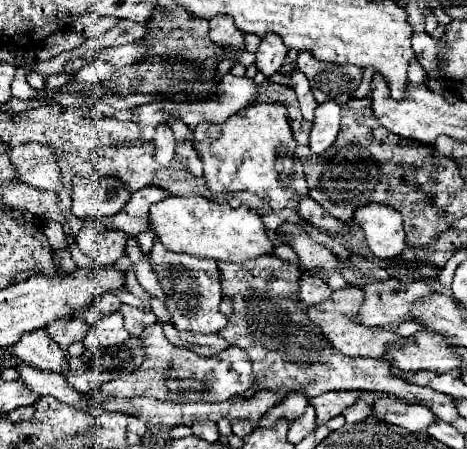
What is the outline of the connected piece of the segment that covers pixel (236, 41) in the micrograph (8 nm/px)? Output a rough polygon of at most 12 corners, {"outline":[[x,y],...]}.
{"outline":[[232,16],[210,20],[214,44],[244,48],[244,36]]}

